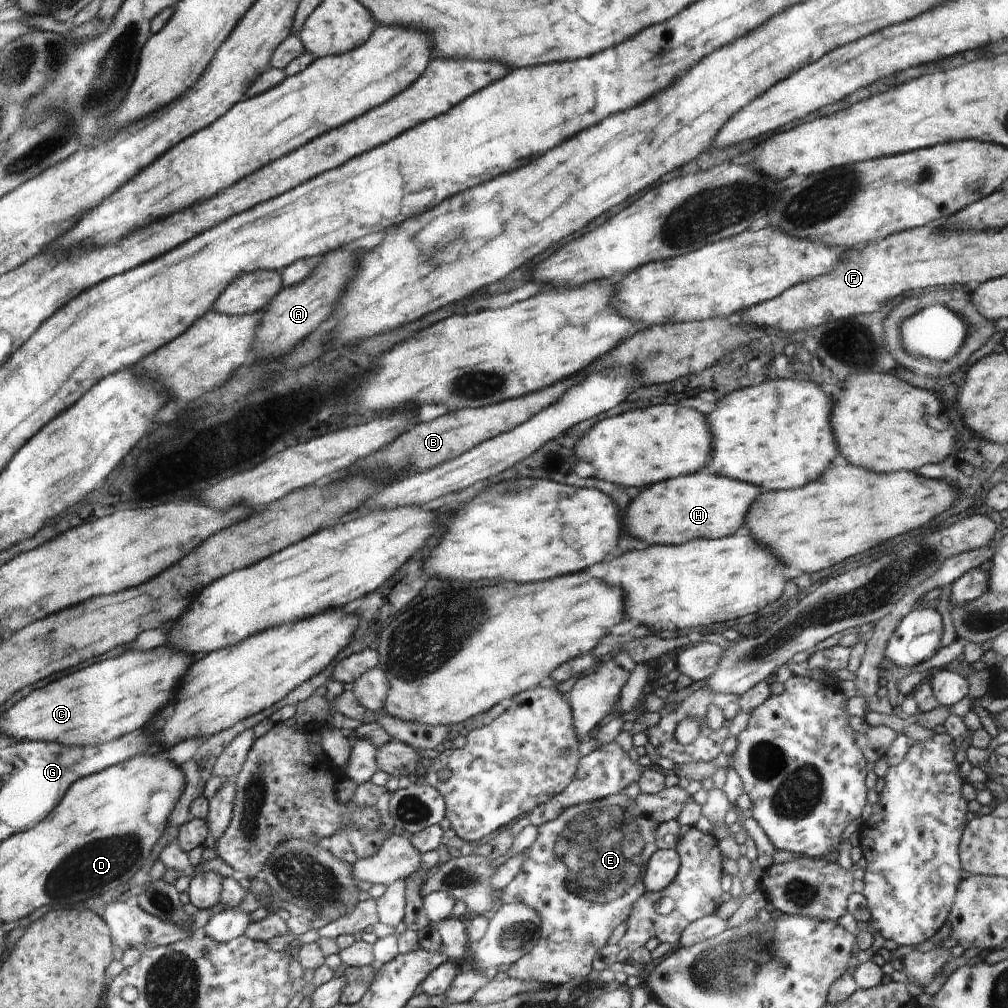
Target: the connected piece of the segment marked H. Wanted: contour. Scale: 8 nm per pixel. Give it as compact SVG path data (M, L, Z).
M701 471L645 488L628 505L626 529L630 538L650 545L681 545L698 538L730 536L742 530L746 513L762 492L759 486Z

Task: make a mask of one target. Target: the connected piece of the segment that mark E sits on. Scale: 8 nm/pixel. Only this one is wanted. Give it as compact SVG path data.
M679 785L672 786L672 788L665 787L659 794L644 794L644 792L640 792L636 798L628 798L623 791L620 792L620 794L602 798L602 800L594 800L594 802L570 806L570 808L563 810L555 820L545 822L542 826L538 826L538 836L534 844L525 851L526 854L524 854L522 870L516 874L516 877L508 886L502 891L495 893L496 897L502 900L503 905L512 903L513 901L528 904L530 908L534 908L534 910L538 912L541 919L538 943L535 944L534 949L530 950L528 955L522 956L514 965L511 965L510 968L508 968L506 975L509 978L516 978L516 980L532 980L532 982L542 982L542 984L556 988L570 982L570 980L574 980L574 978L587 979L588 973L593 970L592 964L598 952L608 944L608 940L617 926L620 926L622 922L626 922L629 918L634 902L636 902L644 892L647 892L643 882L643 875L647 866L646 859L657 850L654 840L656 839L655 833L658 826L667 821L677 820L682 813L684 806L686 806L686 802L690 799L690 794Z

